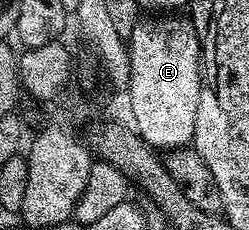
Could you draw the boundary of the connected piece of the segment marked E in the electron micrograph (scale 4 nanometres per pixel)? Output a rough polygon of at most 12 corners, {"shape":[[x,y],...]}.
{"shape":[[135,50],[127,102],[155,150],[193,141],[201,50]]}

